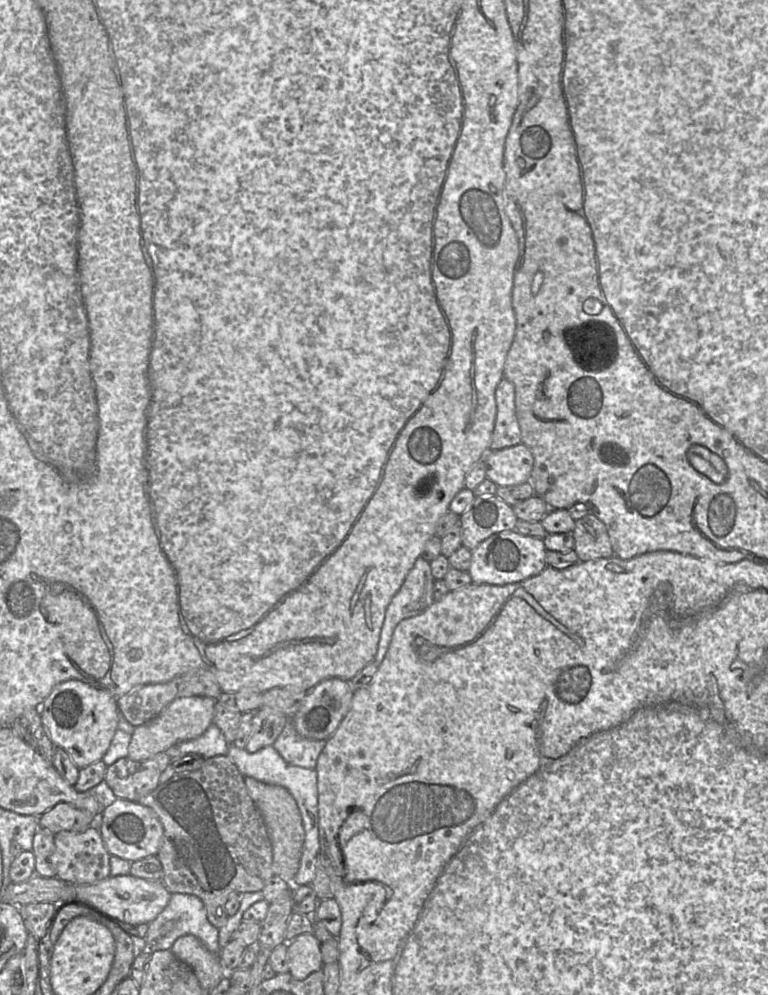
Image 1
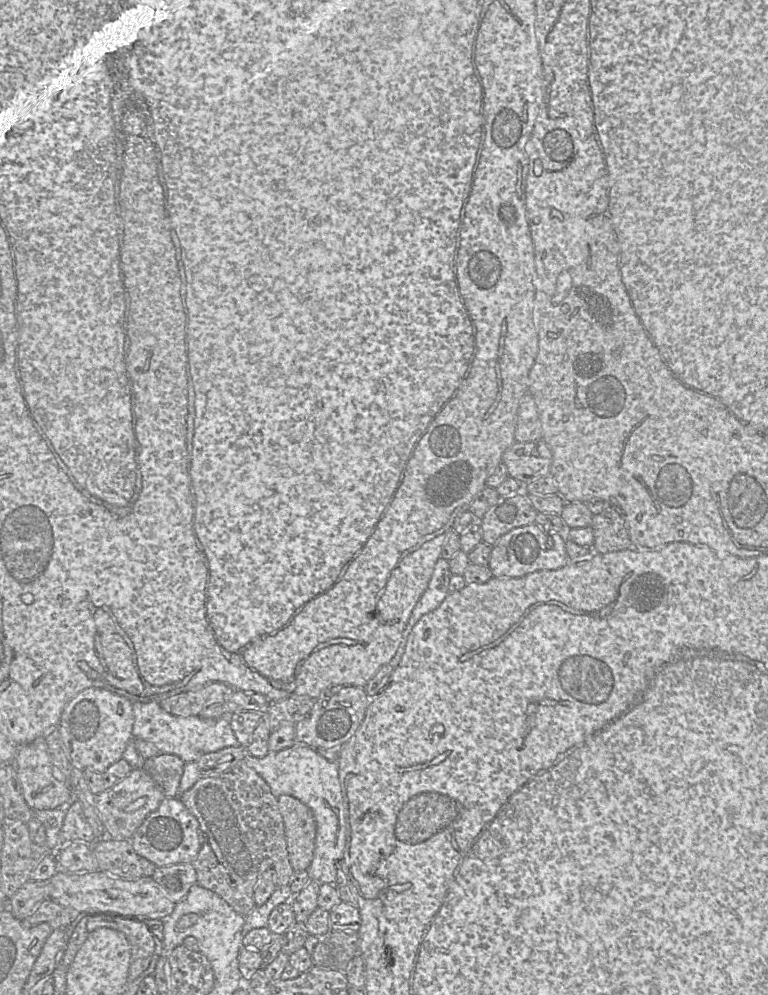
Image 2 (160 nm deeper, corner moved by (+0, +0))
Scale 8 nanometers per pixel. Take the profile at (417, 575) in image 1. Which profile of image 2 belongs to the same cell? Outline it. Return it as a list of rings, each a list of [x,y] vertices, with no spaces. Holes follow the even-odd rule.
[[[440,557],[435,564],[428,586],[416,603],[404,630],[405,643],[408,634],[418,620],[425,614],[435,610],[450,594],[448,585],[451,576],[449,562]]]

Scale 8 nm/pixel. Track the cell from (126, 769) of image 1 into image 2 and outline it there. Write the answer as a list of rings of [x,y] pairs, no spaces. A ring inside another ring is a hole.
[[[160,753],[147,759],[141,768],[160,786],[166,798],[177,796],[185,762],[173,754]]]

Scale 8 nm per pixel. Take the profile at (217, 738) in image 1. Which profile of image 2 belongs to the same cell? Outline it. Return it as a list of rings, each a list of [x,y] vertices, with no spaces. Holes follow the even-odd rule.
[[[134,701],[133,739],[142,739],[154,743],[160,753],[173,754],[183,762],[196,762],[203,755],[227,747],[240,746],[228,717],[204,719],[199,715],[179,717],[166,712],[159,702]]]

